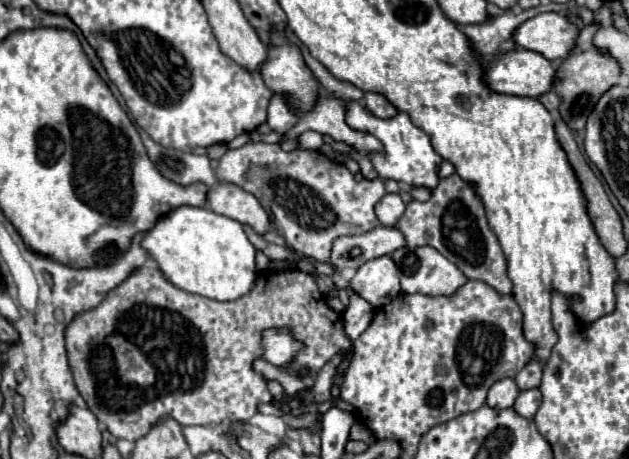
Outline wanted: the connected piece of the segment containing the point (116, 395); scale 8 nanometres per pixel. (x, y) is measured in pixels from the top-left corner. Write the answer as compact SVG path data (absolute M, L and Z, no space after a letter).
M138 267L118 287L108 291L108 295L104 297L104 301L98 307L88 309L84 313L78 313L68 323L68 327L64 331L64 339L66 339L68 365L70 365L76 389L80 391L80 397L84 399L86 407L110 431L112 437L136 441L136 439L140 439L140 435L144 435L144 431L148 431L148 427L152 427L152 423L156 423L156 419L160 419L160 415L172 415L172 419L176 419L180 425L210 425L210 423L222 423L224 419L226 419L226 423L236 423L236 421L246 421L252 415L256 415L256 405L272 403L272 395L270 395L270 391L266 387L266 379L252 371L252 361L260 359L260 331L264 327L284 327L284 323L292 323L292 327L296 327L296 335L300 335L300 339L304 339L304 343L308 343L308 351L304 351L304 355L300 355L300 363L308 363L308 367L312 367L312 373L318 373L322 369L322 365L332 355L336 355L340 349L352 351L352 347L354 347L350 337L344 331L342 313L330 309L328 301L318 291L316 279L312 275L308 275L308 273L304 273L302 269L296 269L296 267L294 269L280 269L280 271L274 269L272 275L260 273L256 277L256 281L254 281L252 291L242 295L240 299L234 299L234 301L214 301L214 299L206 299L206 297L200 297L200 295L186 293L186 291L174 287L172 283L168 283L160 269Z

